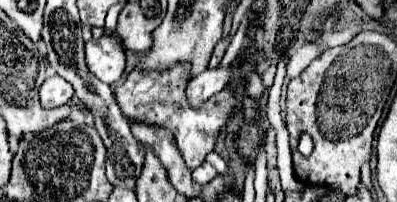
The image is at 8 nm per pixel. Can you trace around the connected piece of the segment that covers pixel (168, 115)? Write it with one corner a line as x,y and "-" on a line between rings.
176,66
174,70
164,72
164,74
132,70
124,78
124,82
114,88
114,94
116,94
116,102
120,110
130,122
168,128
176,138
176,144
178,144
178,150
184,162
188,164
188,168
194,170
204,162
206,154
214,150
216,136
226,126
228,116
234,112
236,100
232,96
232,90
222,90
210,100
206,100
198,110
190,108
186,102
186,94
184,94
186,74
188,74
186,66

